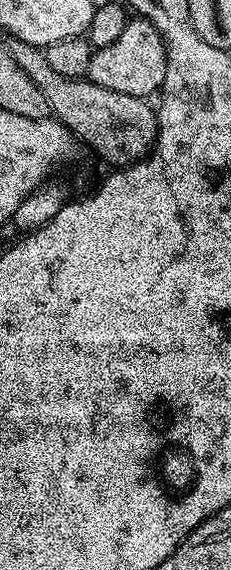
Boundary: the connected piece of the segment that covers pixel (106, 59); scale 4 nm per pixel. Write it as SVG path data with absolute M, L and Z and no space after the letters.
M141 17L131 18L112 45L95 50L88 78L104 89L116 89L116 93L128 93L137 99L146 99L153 91L155 94L166 80L166 43L156 25Z

